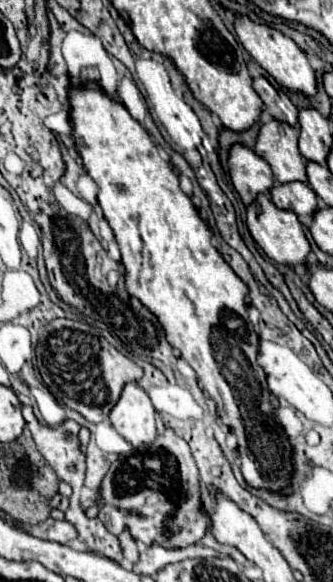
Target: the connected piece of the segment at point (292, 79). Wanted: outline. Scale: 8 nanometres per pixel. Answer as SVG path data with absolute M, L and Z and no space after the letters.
M236 16L234 18L234 28L236 34L242 42L242 46L250 52L250 56L284 88L294 90L294 92L304 92L306 96L316 94L316 80L314 80L314 70L310 68L306 54L296 46L296 42L276 28L270 28L266 24L256 24L248 16Z

